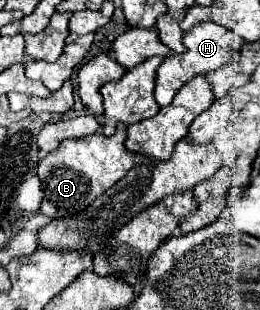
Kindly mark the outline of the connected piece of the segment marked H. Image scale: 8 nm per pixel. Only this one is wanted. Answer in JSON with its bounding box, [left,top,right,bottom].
[155,21,241,107]

